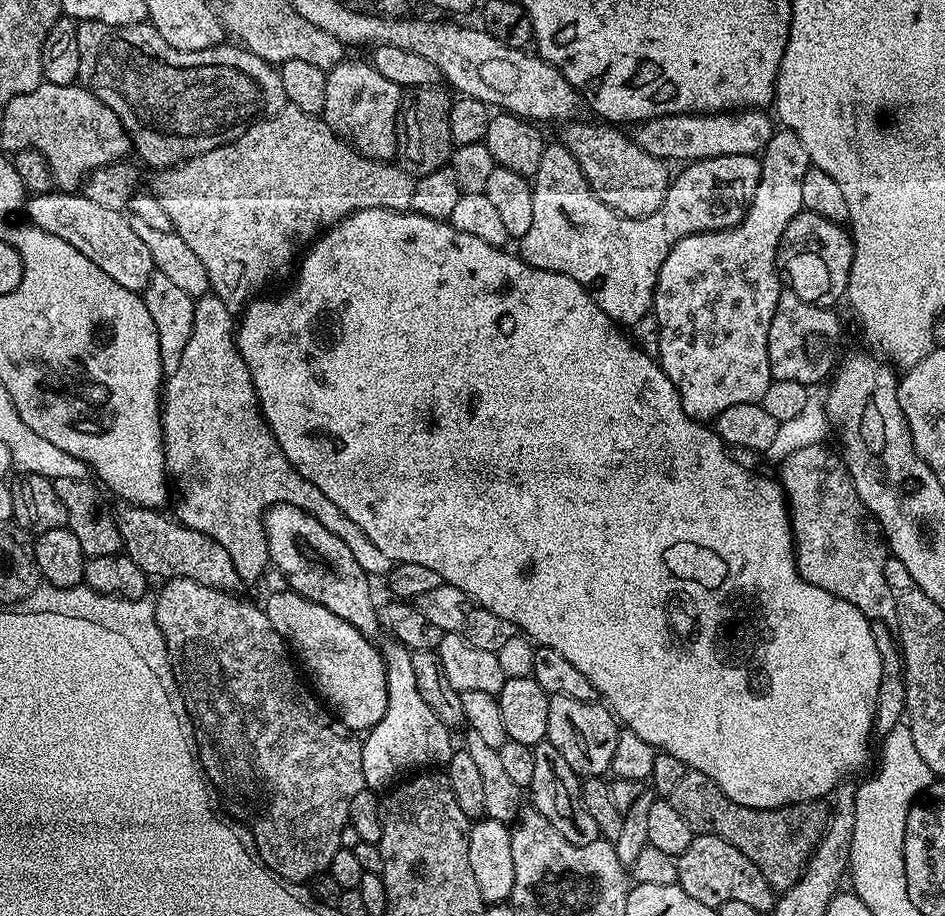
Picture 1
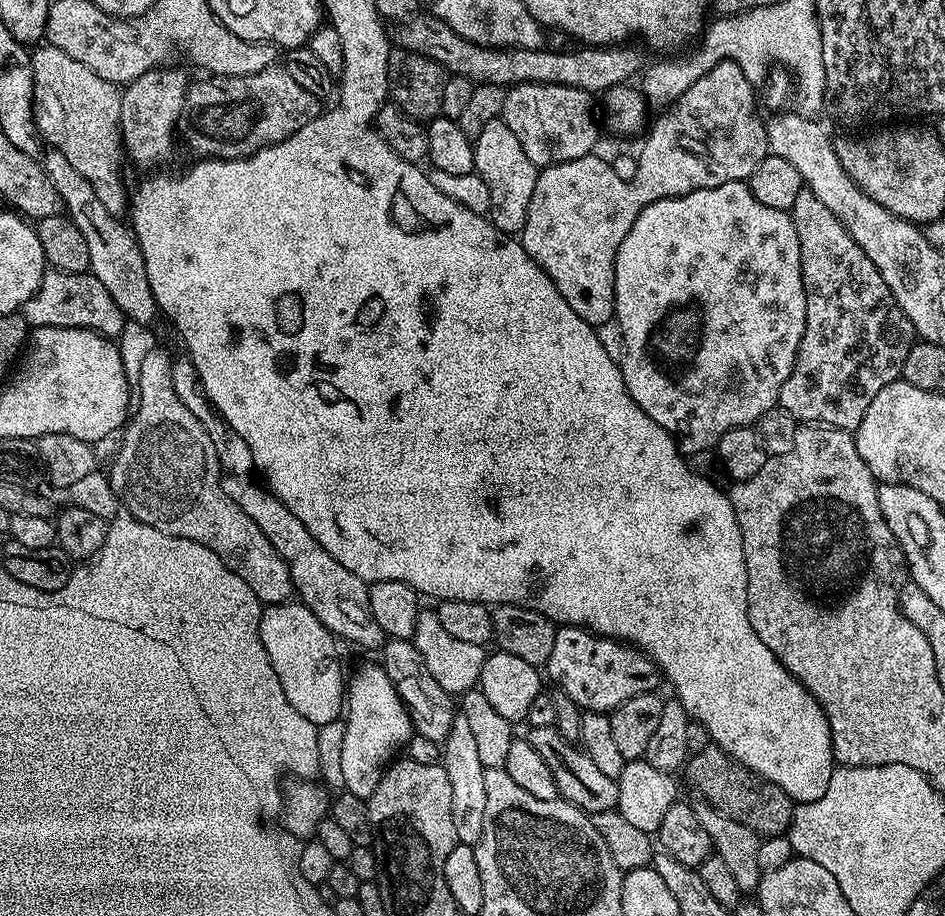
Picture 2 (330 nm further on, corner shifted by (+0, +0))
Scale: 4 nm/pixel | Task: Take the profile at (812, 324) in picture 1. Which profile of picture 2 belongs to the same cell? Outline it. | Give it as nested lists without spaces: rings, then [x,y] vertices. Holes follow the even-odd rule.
[[[800,192],[790,215],[794,230],[798,230],[802,282],[806,294],[806,326],[798,346],[794,370],[782,386],[778,404],[790,410],[790,414],[805,425],[855,430],[860,427],[862,418],[866,418],[866,406],[874,402],[878,390],[901,379],[900,371],[906,362],[906,354],[910,354],[917,339],[916,330],[898,306],[882,274],[878,274],[874,262],[866,258],[862,246],[854,242],[846,226],[830,214],[830,209],[813,192]]]

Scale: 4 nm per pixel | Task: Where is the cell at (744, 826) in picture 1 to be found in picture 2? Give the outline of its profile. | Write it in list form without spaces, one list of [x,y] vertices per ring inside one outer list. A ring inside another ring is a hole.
[[[713,746],[702,750],[702,754],[689,755],[686,761],[687,772],[689,782],[700,791],[699,795],[706,803],[734,818],[734,822],[750,826],[750,830],[754,830],[762,838],[787,833],[792,821],[793,800],[778,786],[756,772],[751,772],[732,756],[727,756],[721,748]]]

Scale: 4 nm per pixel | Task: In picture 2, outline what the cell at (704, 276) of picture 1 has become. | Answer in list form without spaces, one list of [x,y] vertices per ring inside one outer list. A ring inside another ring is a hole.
[[[743,180],[694,190],[685,196],[671,196],[659,200],[646,206],[642,214],[634,218],[630,234],[626,234],[626,238],[622,238],[618,246],[614,262],[614,302],[616,303],[614,319],[618,326],[622,326],[624,343],[622,371],[630,398],[634,398],[634,402],[638,402],[642,411],[650,418],[654,418],[654,422],[658,422],[662,430],[676,437],[681,453],[715,449],[722,434],[726,434],[726,430],[755,425],[756,421],[762,418],[762,414],[766,414],[766,410],[777,407],[782,386],[794,370],[798,346],[802,342],[806,326],[806,294],[802,282],[798,230],[794,230],[794,222],[789,213],[774,210],[771,206],[758,202],[758,198],[754,198],[754,194]]]

